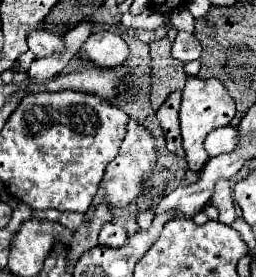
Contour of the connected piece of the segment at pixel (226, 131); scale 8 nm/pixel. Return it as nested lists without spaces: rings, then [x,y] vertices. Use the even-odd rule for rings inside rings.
[[[231,125],[217,127],[205,137],[205,151],[209,153],[209,157],[217,157],[221,153],[231,153],[233,147],[237,145],[237,141],[239,141],[239,137],[237,137],[235,127],[231,127]]]

